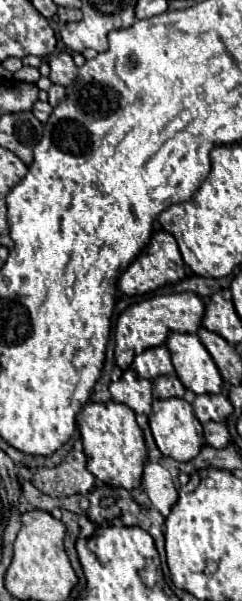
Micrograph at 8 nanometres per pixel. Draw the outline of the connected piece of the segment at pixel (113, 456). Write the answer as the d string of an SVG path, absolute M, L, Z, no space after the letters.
M89 402L81 412L79 432L83 438L83 450L87 456L89 472L113 488L137 488L141 484L143 466L147 460L147 446L143 430L135 422L135 412L117 402Z

